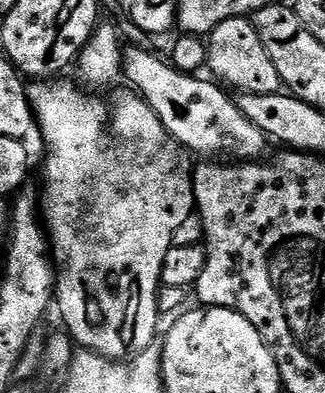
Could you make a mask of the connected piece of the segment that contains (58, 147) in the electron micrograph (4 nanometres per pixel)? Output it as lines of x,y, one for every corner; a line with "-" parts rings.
37,80
29,86
29,103
33,106
33,117
39,127
39,134
45,137
45,146
49,151
45,154
45,191
39,194
39,210
43,215
43,225
51,247
51,261
55,267
55,310
61,313
65,321
64,329
78,347
98,354
104,358
125,360
134,354
141,354
148,346
154,345
157,338
157,295
161,293
161,273
163,260
172,248
175,231
179,224
187,220
187,216
195,213
193,201
194,159
190,151
180,146
176,140
163,128
159,116
147,105
145,99
136,92
128,92
113,106
113,115
109,118
109,110
101,98
92,98
76,81

